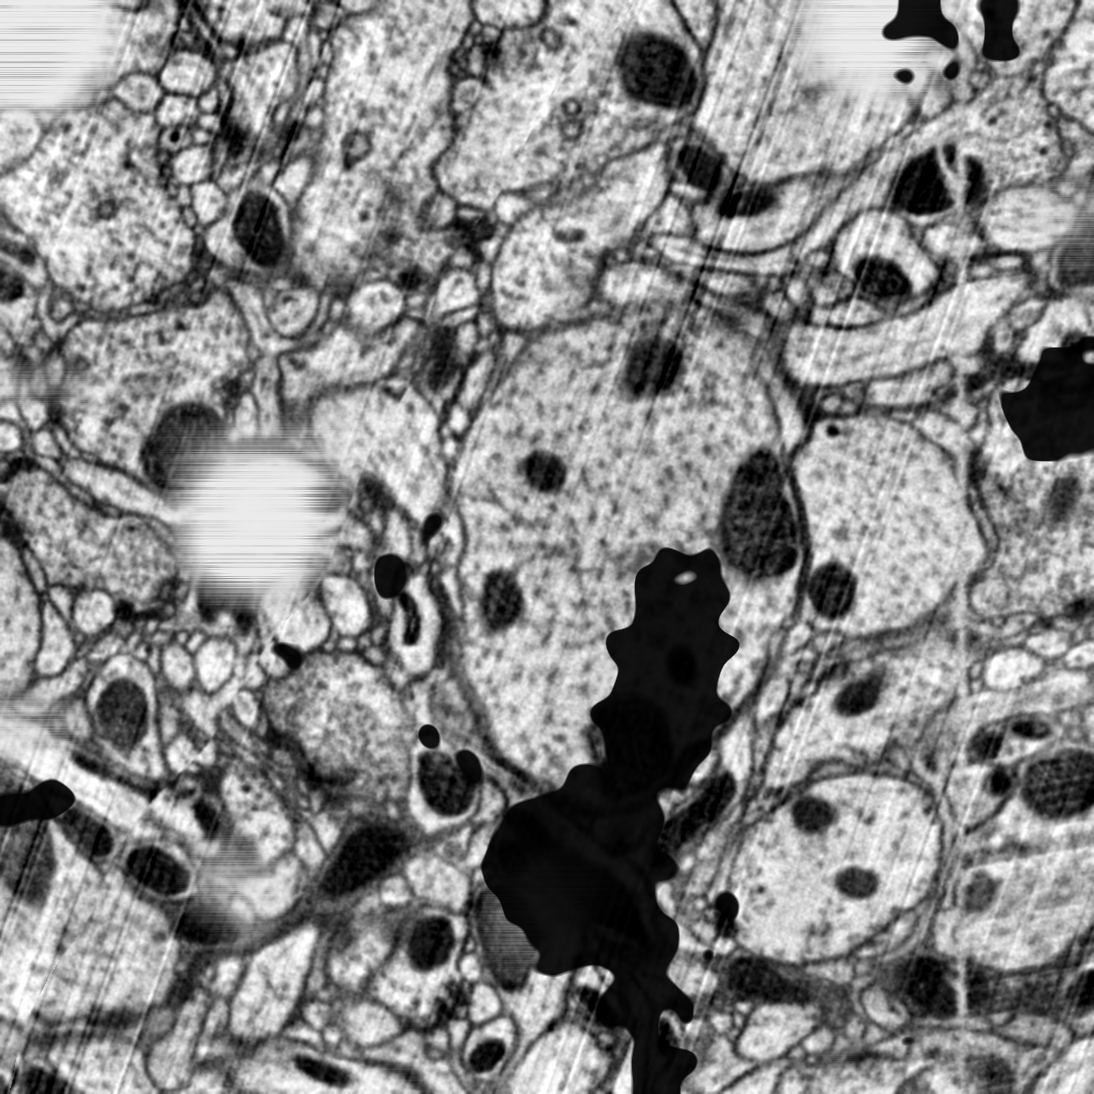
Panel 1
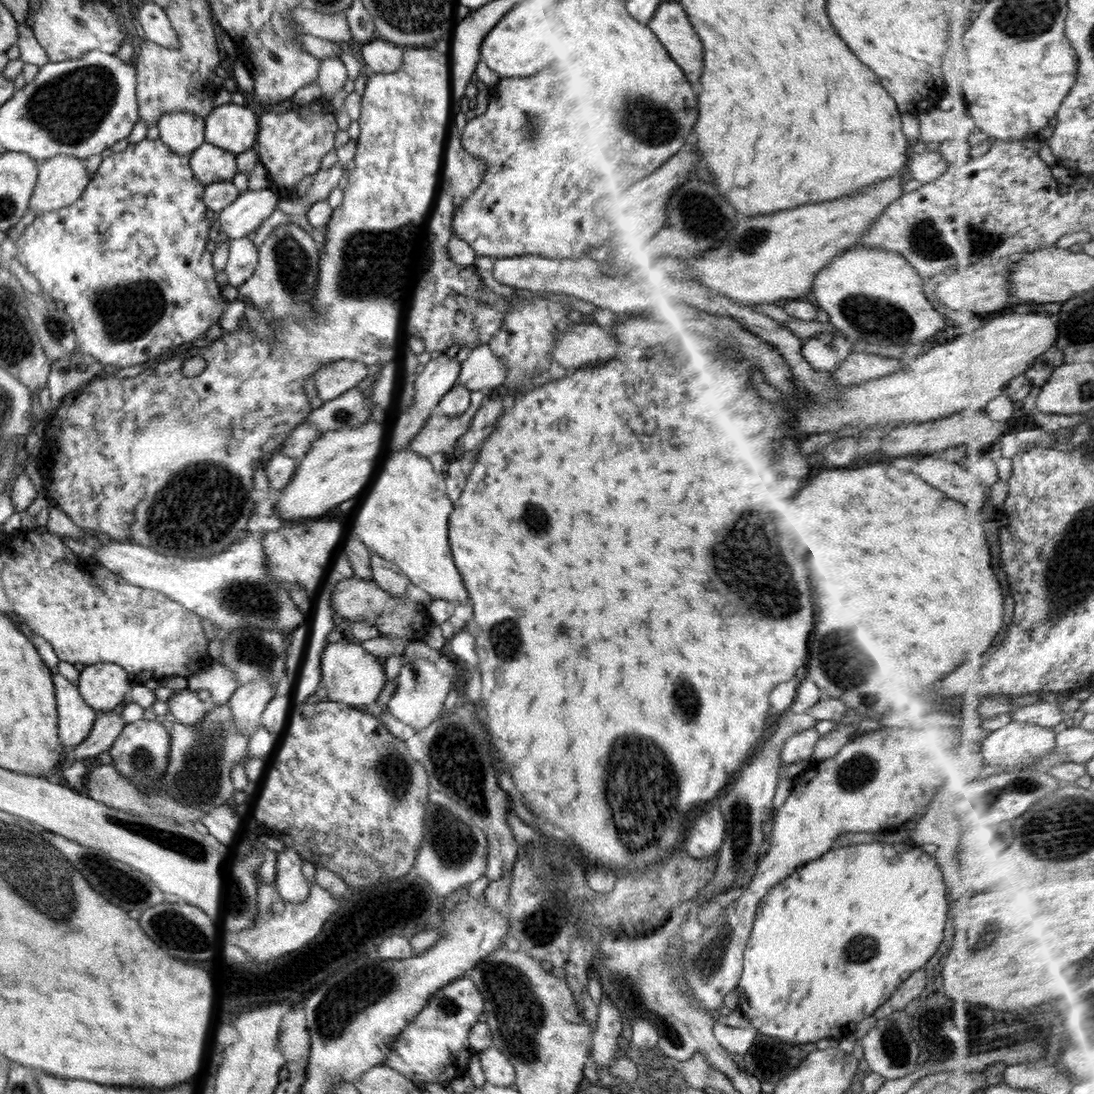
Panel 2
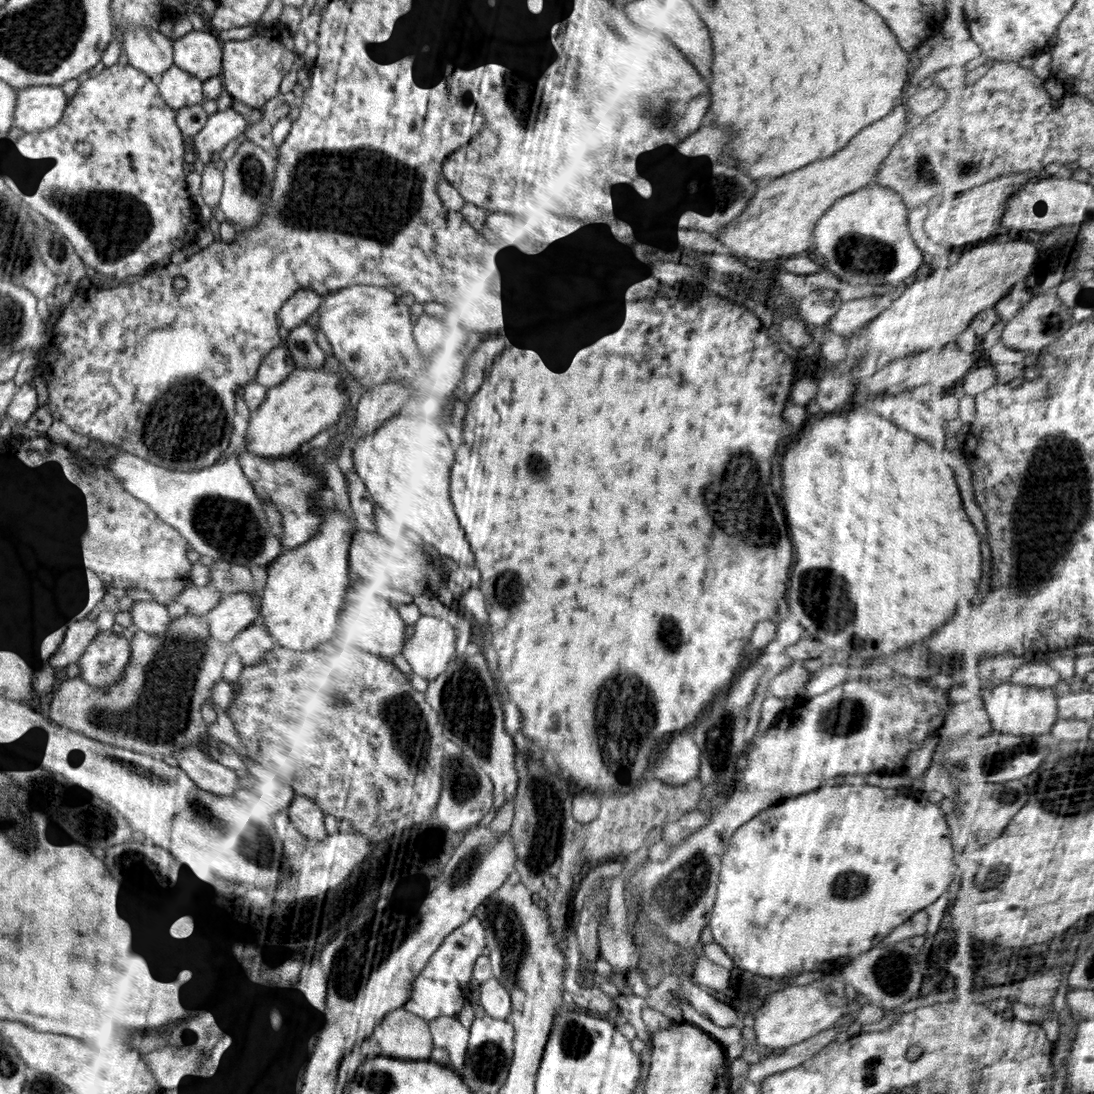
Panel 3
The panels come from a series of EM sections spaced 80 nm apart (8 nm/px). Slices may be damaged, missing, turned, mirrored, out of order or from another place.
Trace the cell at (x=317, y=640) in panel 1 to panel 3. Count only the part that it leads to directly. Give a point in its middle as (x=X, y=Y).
(x=306, y=585)

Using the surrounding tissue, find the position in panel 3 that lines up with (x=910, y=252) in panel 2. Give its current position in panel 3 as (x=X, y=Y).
(x=901, y=190)

